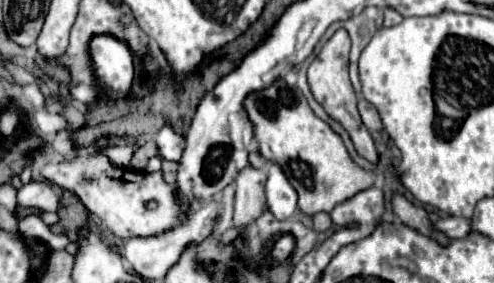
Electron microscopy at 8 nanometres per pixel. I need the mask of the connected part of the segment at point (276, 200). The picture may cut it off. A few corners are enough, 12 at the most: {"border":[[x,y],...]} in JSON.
{"border":[[271,163],[267,207],[277,219],[297,209],[297,193],[283,169]]}

